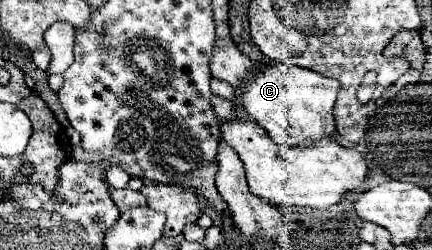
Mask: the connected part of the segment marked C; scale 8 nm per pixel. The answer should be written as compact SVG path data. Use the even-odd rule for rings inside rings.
M274 62L266 70L258 70L242 84L242 104L252 120L256 120L272 140L282 144L310 144L322 138L332 138L334 128L334 102L340 92L340 84L334 78L318 72Z

